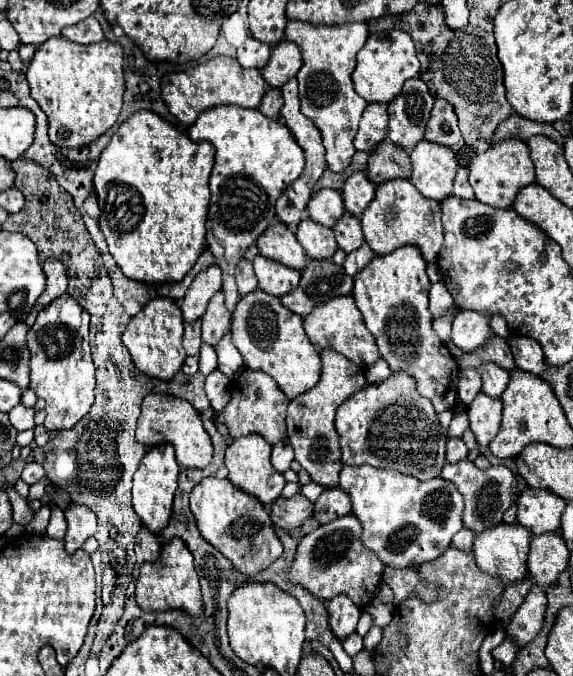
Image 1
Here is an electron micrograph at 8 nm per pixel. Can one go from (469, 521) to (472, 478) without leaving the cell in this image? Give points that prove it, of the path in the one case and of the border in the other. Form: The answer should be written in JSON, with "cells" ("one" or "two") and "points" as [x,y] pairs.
{"cells":"one","points":[[471,500]]}

